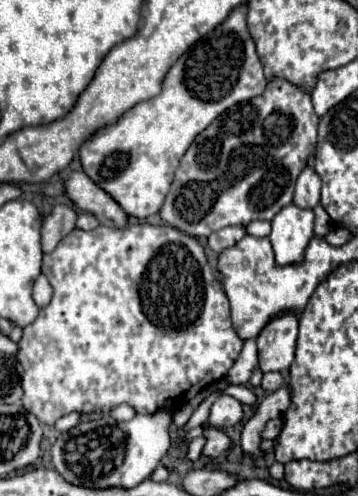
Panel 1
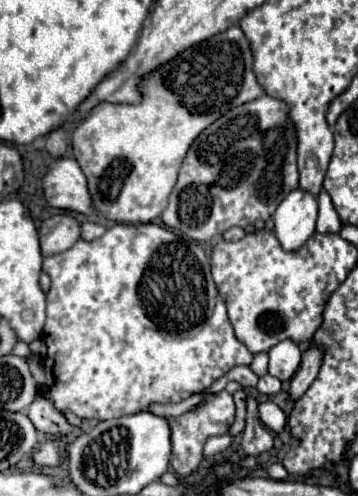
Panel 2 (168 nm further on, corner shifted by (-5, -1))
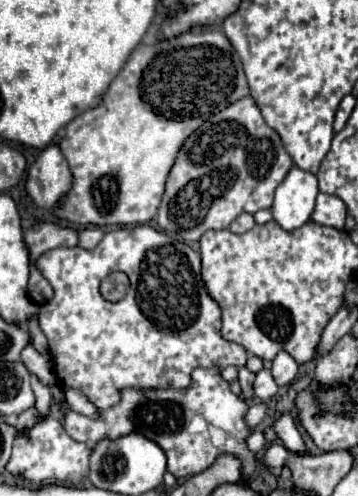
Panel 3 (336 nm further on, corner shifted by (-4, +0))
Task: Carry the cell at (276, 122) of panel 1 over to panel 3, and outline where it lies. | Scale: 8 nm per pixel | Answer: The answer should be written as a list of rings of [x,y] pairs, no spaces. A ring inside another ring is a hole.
[[[252,96],[240,98],[218,114],[210,116],[182,144],[166,180],[166,192],[156,222],[180,240],[200,240],[206,230],[224,230],[242,212],[270,208],[276,186],[292,168],[280,136],[264,124]]]

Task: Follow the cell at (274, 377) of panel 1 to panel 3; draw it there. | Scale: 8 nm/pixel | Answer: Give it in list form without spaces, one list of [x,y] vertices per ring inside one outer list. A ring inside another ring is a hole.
[[[260,370],[254,380],[254,396],[262,402],[268,402],[272,396],[276,396],[276,392],[278,392],[278,386],[276,386],[270,370]]]

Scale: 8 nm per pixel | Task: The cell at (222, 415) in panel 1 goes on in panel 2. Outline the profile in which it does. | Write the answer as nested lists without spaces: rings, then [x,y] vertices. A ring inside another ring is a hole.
[[[225,389],[215,395],[209,395],[199,407],[195,407],[193,411],[171,421],[171,445],[173,445],[171,465],[173,465],[175,473],[181,477],[191,475],[201,463],[203,445],[205,445],[207,437],[209,435],[225,435],[233,421],[235,421],[235,403],[233,403],[233,397]]]

